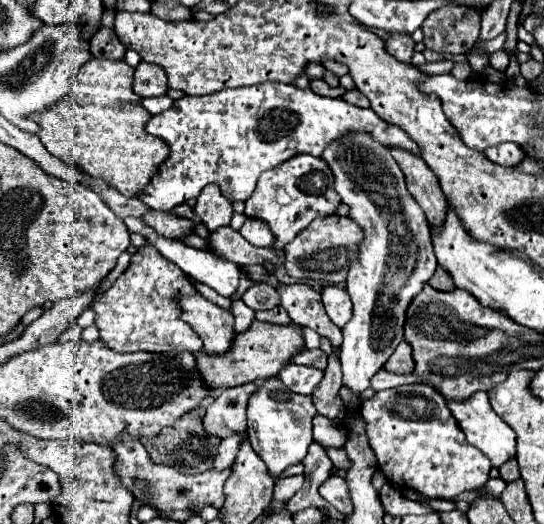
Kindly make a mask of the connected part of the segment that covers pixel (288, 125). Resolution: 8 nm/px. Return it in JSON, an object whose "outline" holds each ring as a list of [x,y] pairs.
{"outline":[[[280,82],[220,90],[200,98],[184,96],[176,100],[170,110],[150,116],[144,130],[164,140],[170,154],[136,198],[148,208],[164,212],[196,198],[208,184],[218,184],[230,202],[246,202],[264,170],[272,170],[296,154],[320,156],[332,140],[346,132],[368,132],[386,148],[400,146],[420,156],[418,146],[406,132],[378,118],[374,110],[352,106],[342,98],[318,96],[310,88],[300,90]]]}

